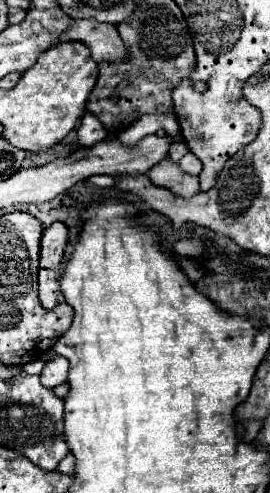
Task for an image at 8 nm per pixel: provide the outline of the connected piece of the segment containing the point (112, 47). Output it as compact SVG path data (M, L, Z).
M73 20L73 24L59 36L61 42L83 42L91 50L95 62L103 60L123 60L125 44L113 24L97 20Z

